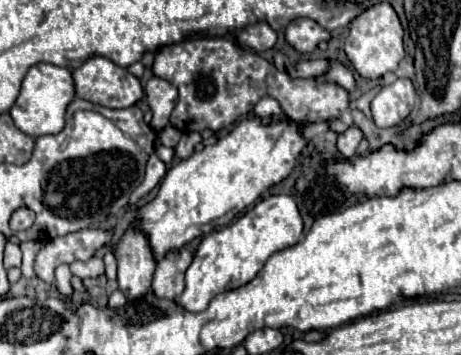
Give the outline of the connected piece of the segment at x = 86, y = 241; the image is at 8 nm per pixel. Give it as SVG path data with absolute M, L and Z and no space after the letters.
M85 229L85 231L57 237L55 241L49 241L39 251L39 255L35 259L35 273L45 283L53 285L55 283L53 271L57 265L71 264L77 259L81 259L81 261L91 259L93 253L97 249L101 249L109 239L111 239L111 235L107 231L99 231L99 229Z

